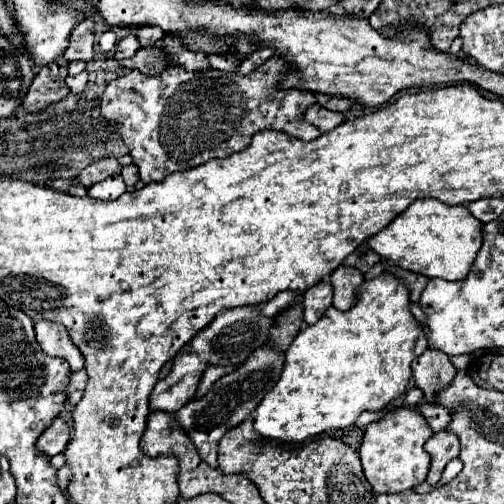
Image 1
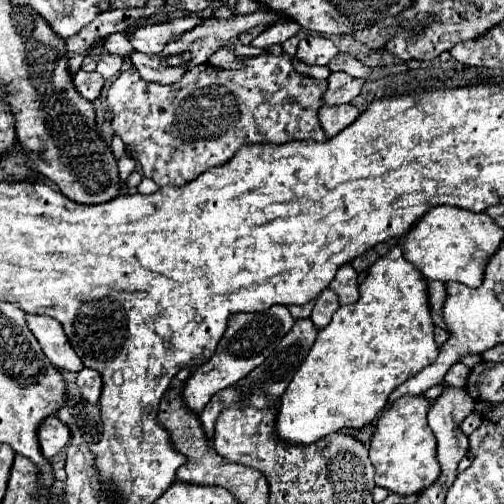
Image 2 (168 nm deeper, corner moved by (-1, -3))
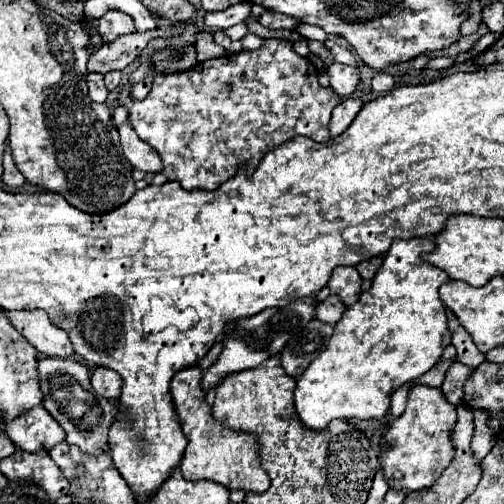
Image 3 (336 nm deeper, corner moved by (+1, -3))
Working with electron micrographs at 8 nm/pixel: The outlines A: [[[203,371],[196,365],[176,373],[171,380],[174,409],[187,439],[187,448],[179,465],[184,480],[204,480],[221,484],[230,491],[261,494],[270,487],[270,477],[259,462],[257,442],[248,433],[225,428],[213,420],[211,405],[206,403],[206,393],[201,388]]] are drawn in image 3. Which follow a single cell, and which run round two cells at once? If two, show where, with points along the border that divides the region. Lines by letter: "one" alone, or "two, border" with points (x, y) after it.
A: one

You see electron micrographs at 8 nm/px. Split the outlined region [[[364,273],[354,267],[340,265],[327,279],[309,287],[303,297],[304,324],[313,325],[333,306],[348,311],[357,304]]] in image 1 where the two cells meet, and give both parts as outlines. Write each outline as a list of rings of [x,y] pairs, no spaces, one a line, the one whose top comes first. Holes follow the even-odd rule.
[[[340,265],[335,269],[330,280],[333,286],[334,296],[332,299],[332,306],[341,311],[348,311],[357,304],[359,289],[364,282],[364,273],[354,267]]]
[[[324,279],[309,287],[303,297],[304,324],[313,325],[325,314],[325,311],[332,306],[334,296],[333,286],[330,280]]]

